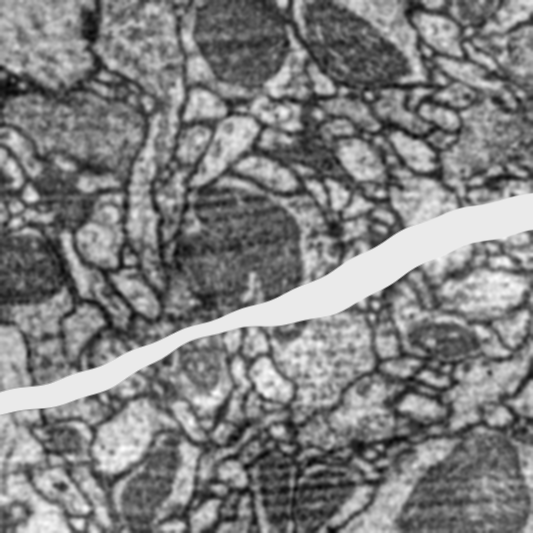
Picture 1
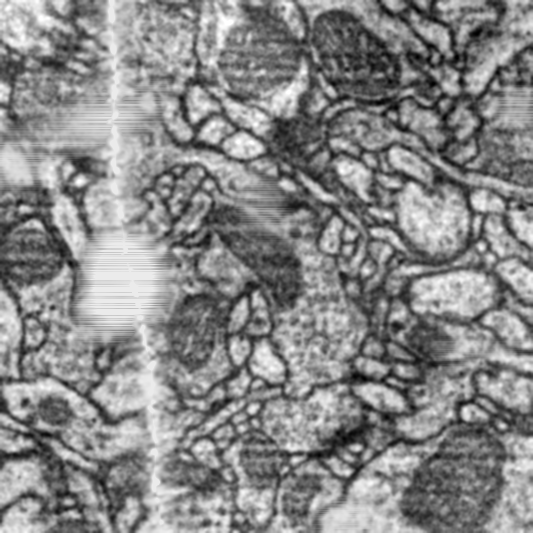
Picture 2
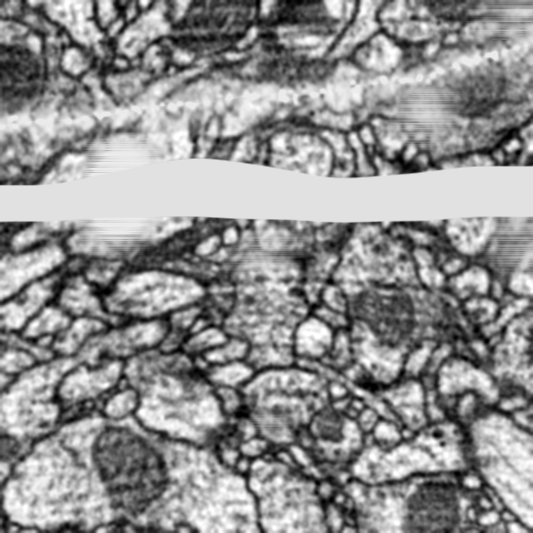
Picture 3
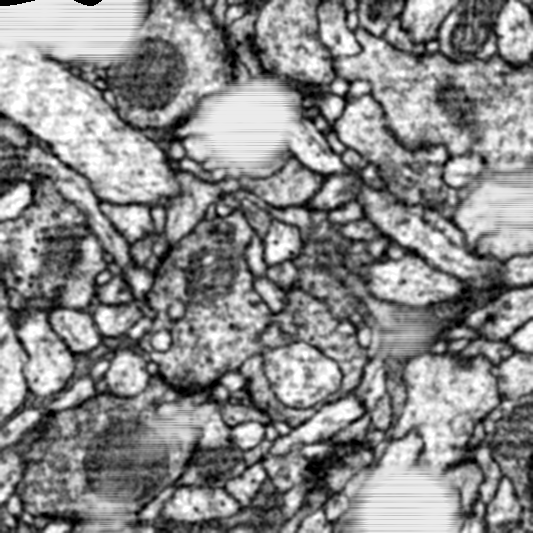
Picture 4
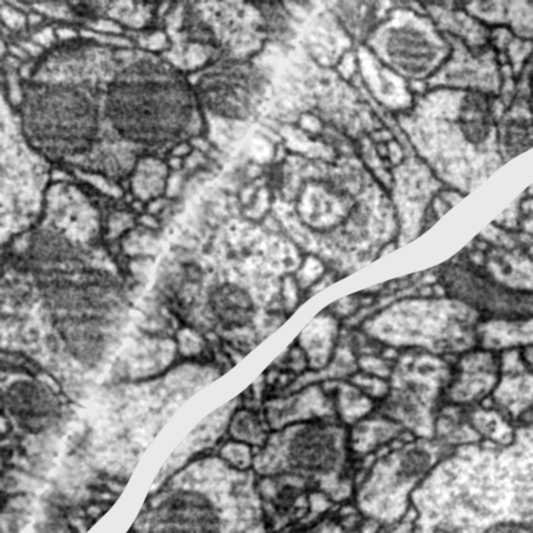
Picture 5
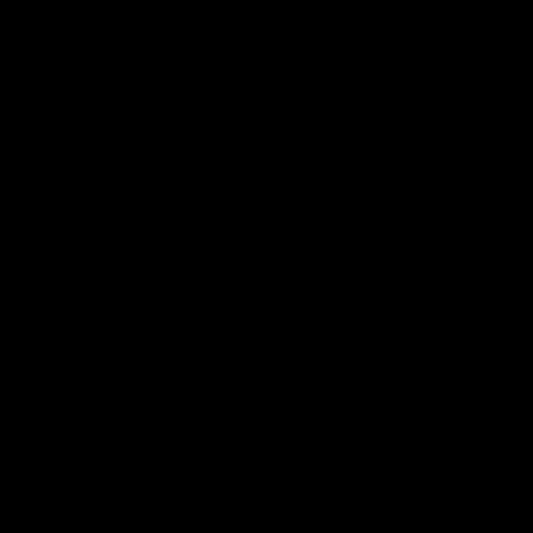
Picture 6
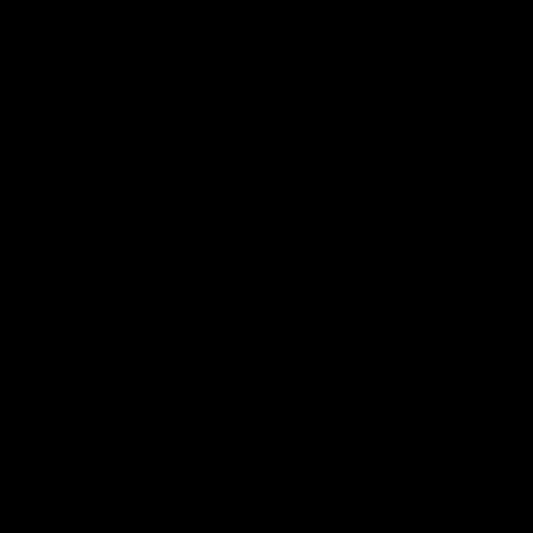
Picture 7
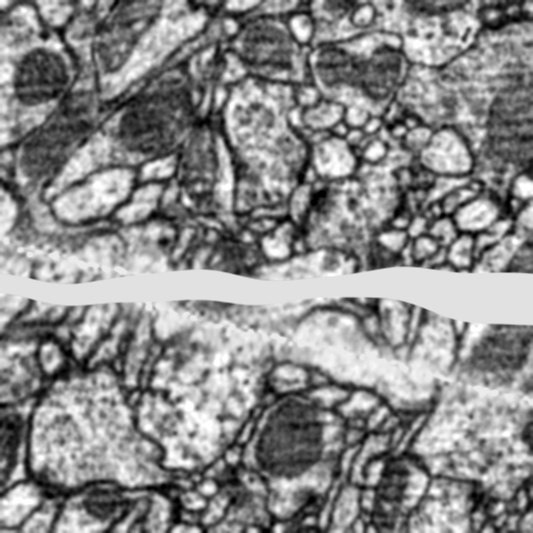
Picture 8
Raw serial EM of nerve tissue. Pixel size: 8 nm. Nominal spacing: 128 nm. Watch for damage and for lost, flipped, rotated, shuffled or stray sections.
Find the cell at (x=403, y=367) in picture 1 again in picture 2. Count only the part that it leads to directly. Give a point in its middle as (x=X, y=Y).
(x=375, y=368)

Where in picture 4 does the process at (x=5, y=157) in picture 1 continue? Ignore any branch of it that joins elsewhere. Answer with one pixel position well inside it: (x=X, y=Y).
(x=50, y=363)

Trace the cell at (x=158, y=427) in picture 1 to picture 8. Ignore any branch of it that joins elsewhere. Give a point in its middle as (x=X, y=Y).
(x=436, y=348)

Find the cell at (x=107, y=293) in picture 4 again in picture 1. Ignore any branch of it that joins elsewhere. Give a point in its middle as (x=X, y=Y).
(x=88, y=318)

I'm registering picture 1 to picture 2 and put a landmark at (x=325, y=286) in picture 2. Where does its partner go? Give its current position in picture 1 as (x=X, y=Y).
(x=319, y=261)

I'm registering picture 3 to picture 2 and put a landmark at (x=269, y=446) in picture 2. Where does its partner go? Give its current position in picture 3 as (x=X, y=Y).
(x=317, y=433)

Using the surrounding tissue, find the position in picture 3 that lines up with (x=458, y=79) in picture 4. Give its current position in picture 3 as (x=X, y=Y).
(x=128, y=492)

